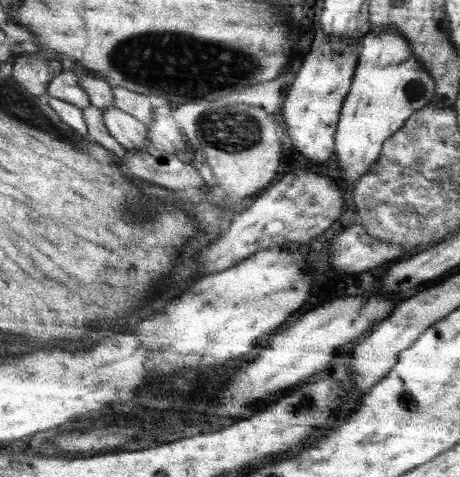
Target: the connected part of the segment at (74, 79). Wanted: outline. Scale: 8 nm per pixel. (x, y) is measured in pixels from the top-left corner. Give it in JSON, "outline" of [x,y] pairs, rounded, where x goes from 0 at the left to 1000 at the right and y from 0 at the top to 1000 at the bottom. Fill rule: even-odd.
{"outline":[[[152,138],[109,170],[98,203],[128,208],[176,229],[198,220],[183,187],[172,178],[172,164]]]}

